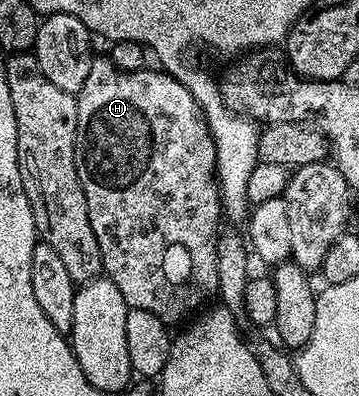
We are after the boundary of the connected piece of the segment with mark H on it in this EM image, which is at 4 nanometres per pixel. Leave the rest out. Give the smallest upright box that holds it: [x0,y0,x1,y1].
[74,58,222,325]

